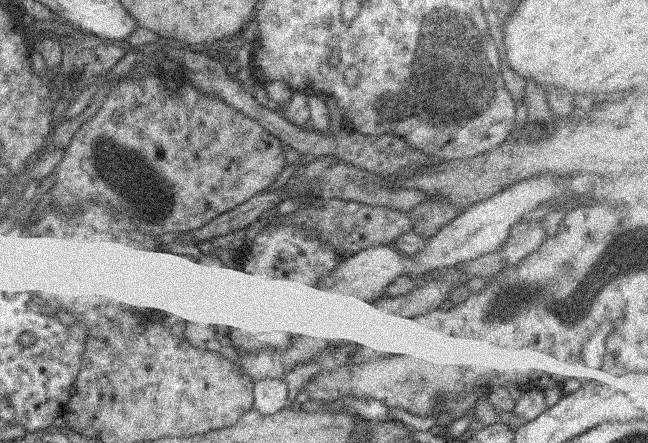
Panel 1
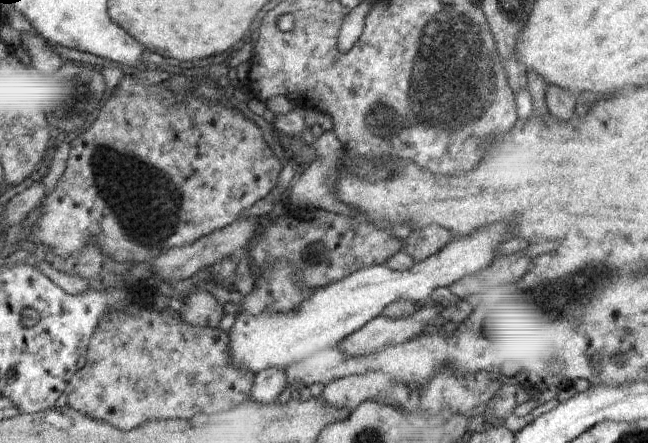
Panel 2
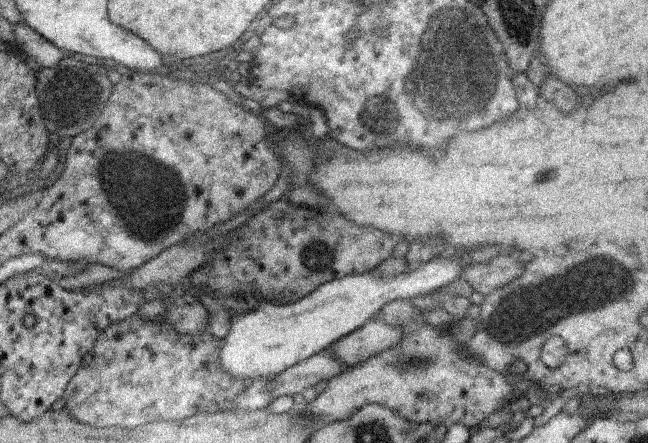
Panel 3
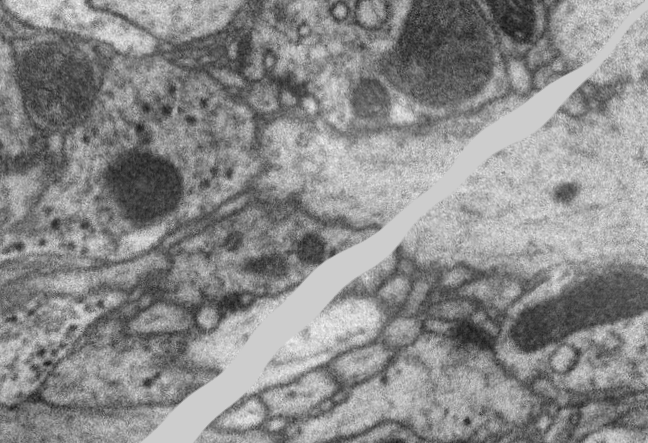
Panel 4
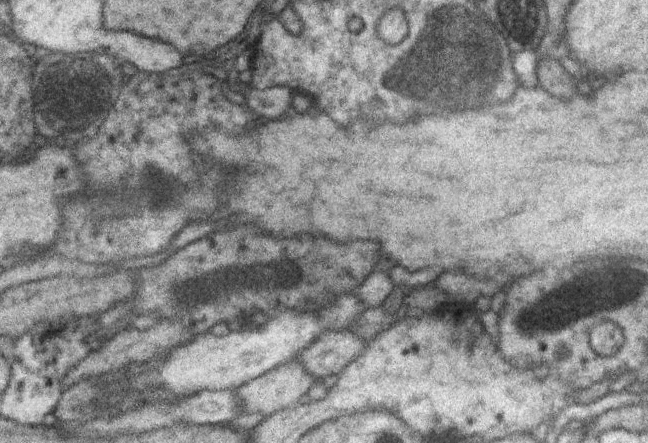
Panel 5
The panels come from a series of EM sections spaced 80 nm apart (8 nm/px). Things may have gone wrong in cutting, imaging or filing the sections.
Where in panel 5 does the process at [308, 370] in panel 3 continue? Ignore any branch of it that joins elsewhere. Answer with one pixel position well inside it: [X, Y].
[280, 390]

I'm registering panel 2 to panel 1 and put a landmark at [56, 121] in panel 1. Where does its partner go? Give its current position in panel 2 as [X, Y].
[53, 139]

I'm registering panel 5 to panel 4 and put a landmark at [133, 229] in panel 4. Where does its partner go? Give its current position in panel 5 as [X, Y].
[138, 234]

